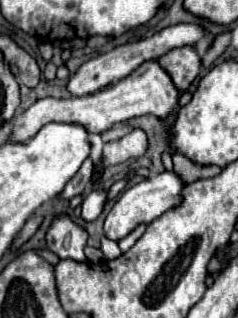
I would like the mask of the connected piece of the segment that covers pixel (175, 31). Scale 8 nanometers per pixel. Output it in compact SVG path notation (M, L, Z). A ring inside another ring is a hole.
M182 23L182 25L166 27L166 29L154 33L154 35L148 37L148 39L120 45L120 47L108 51L108 53L102 53L102 55L98 55L98 57L94 57L94 59L82 63L80 69L78 69L74 75L70 75L70 81L68 81L66 89L68 89L74 97L90 95L90 93L100 91L102 87L106 87L106 85L110 85L110 83L116 83L116 81L128 77L128 75L130 75L136 67L140 67L142 63L152 61L152 59L158 59L160 55L168 53L168 51L174 49L174 47L186 47L186 45L194 45L194 43L198 43L198 41L202 39L202 35L204 35L204 33L202 33L202 27Z

